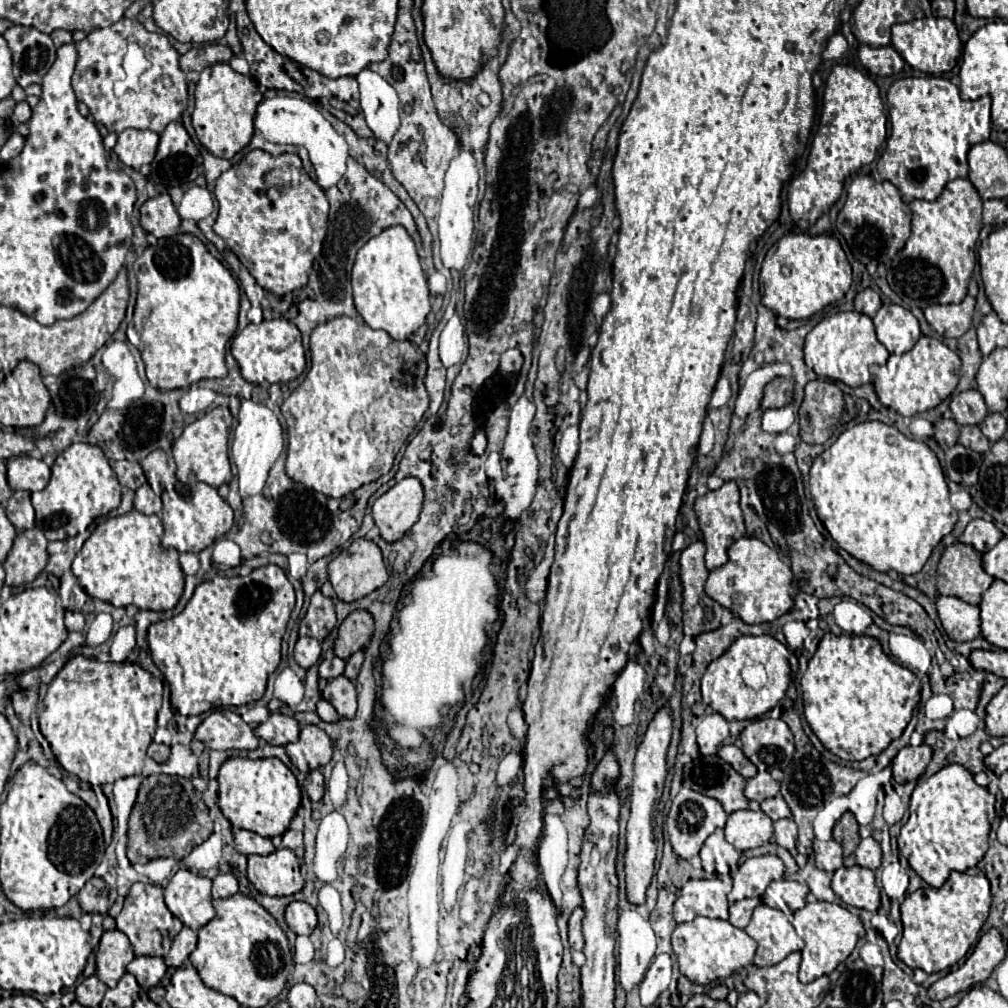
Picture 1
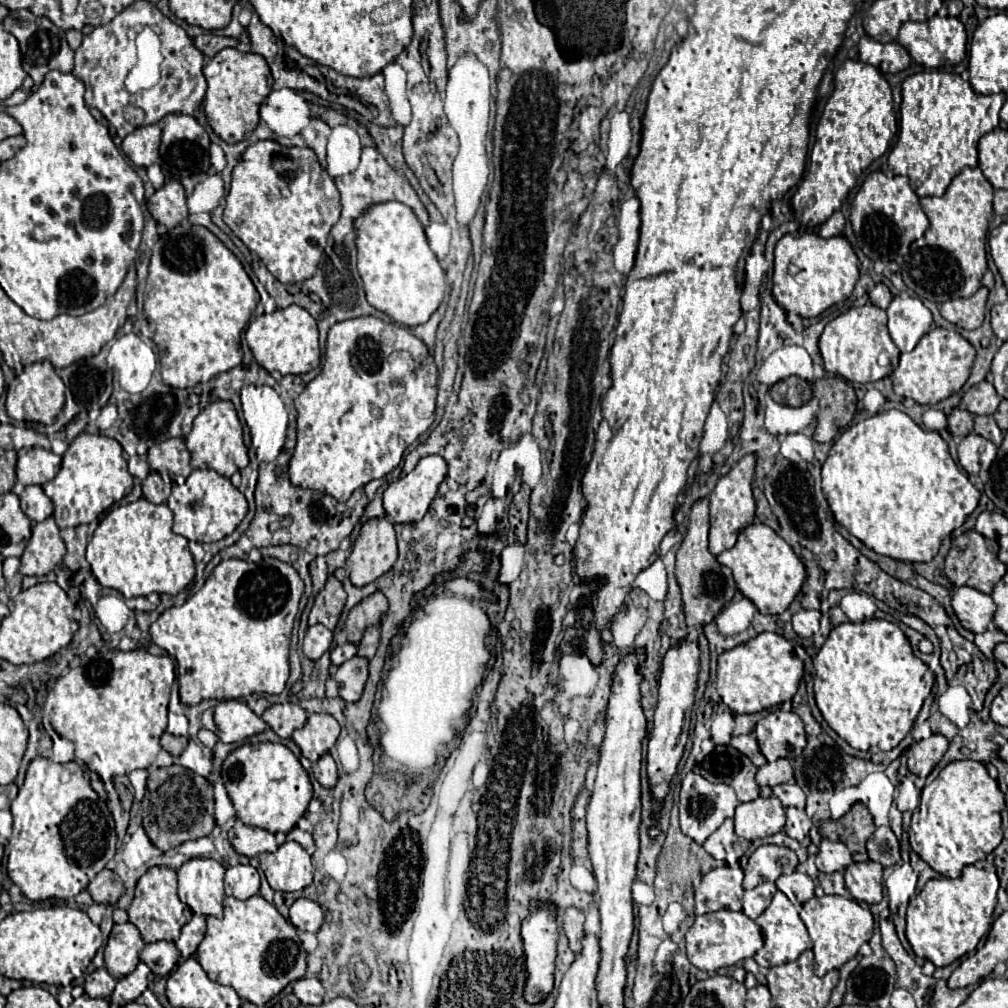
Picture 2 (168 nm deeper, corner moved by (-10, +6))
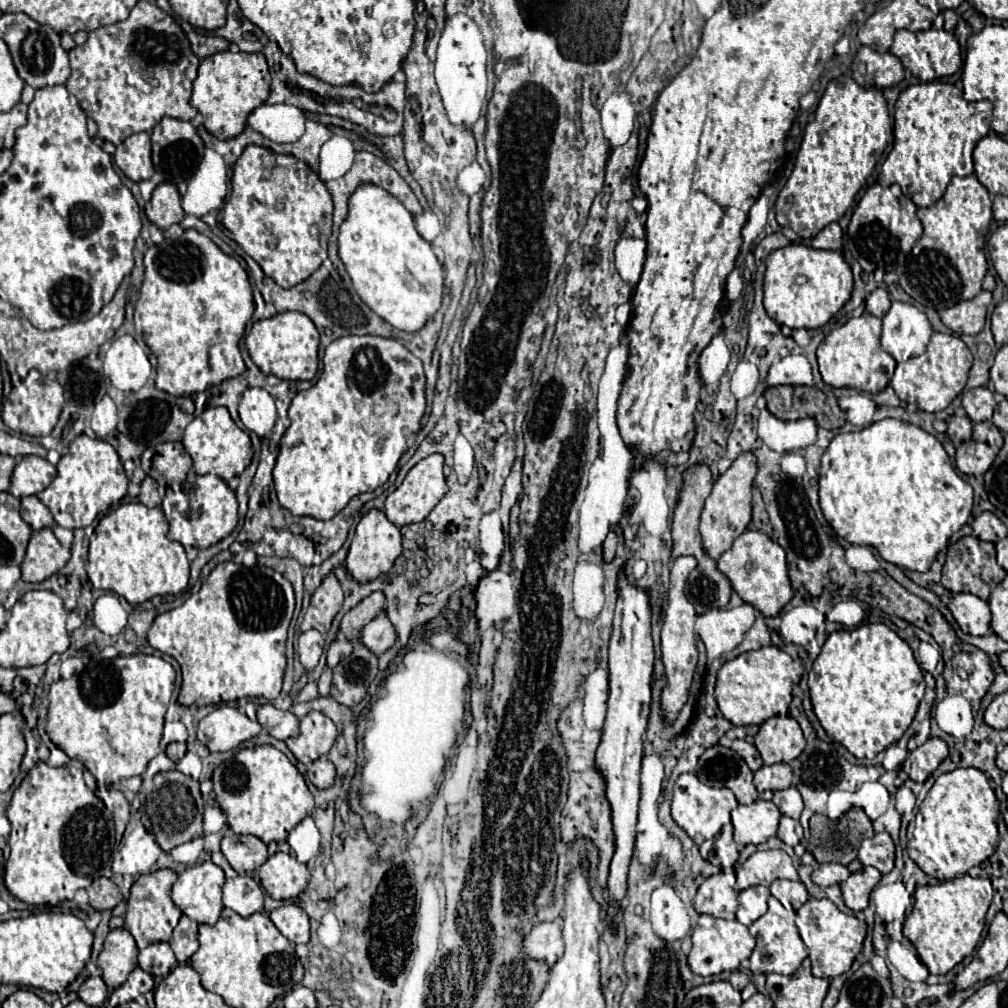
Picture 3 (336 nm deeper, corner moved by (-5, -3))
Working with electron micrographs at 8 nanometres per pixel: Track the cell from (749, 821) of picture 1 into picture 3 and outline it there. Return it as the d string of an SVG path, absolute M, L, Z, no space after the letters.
M757 799L751 805L739 805L731 819L737 845L759 845L777 833L781 813L773 801Z

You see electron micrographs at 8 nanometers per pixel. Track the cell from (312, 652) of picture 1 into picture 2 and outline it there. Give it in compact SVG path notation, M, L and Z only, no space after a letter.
M316 624L316 626L310 626L306 630L306 636L304 636L304 644L302 644L302 650L304 654L310 658L310 660L318 660L332 644L332 632L322 626L322 624Z

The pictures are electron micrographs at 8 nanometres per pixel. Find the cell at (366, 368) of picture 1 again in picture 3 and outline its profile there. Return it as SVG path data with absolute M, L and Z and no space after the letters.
M349 335L349 337L335 339L325 349L321 379L311 389L297 393L297 397L293 399L293 403L289 407L291 425L289 425L287 433L283 435L283 439L281 439L277 463L275 463L275 469L273 469L273 481L275 481L275 491L277 491L277 497L279 497L279 503L285 509L289 509L293 515L311 515L315 519L335 517L349 503L351 497L355 497L359 493L365 493L365 491L375 491L379 485L383 485L389 479L389 475L395 471L401 455L409 449L409 443L419 433L423 415L425 415L425 373L423 373L423 363L405 345L401 345L395 339L385 339L385 337L377 337L377 335Z

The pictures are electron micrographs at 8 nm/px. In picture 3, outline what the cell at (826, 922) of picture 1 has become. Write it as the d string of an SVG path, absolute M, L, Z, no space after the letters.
M809 899L797 911L797 929L803 943L809 949L809 959L813 965L813 975L831 979L851 969L853 959L863 947L863 939L867 933L867 923L857 919L855 915L841 913L829 899Z

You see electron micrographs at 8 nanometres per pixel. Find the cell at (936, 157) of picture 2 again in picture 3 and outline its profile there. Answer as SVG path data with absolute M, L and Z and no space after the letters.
M929 81L905 89L895 103L895 141L881 165L879 183L883 187L897 183L917 207L931 207L943 197L955 175L973 173L971 155L977 141L991 131L991 117L991 101L967 103L963 93L949 83Z

